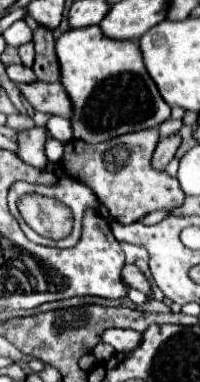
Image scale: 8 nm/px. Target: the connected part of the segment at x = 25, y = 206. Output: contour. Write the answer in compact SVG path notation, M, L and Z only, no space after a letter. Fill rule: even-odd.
M22 195L17 206L24 221L42 237L60 241L70 235L74 215L62 201L44 195Z

